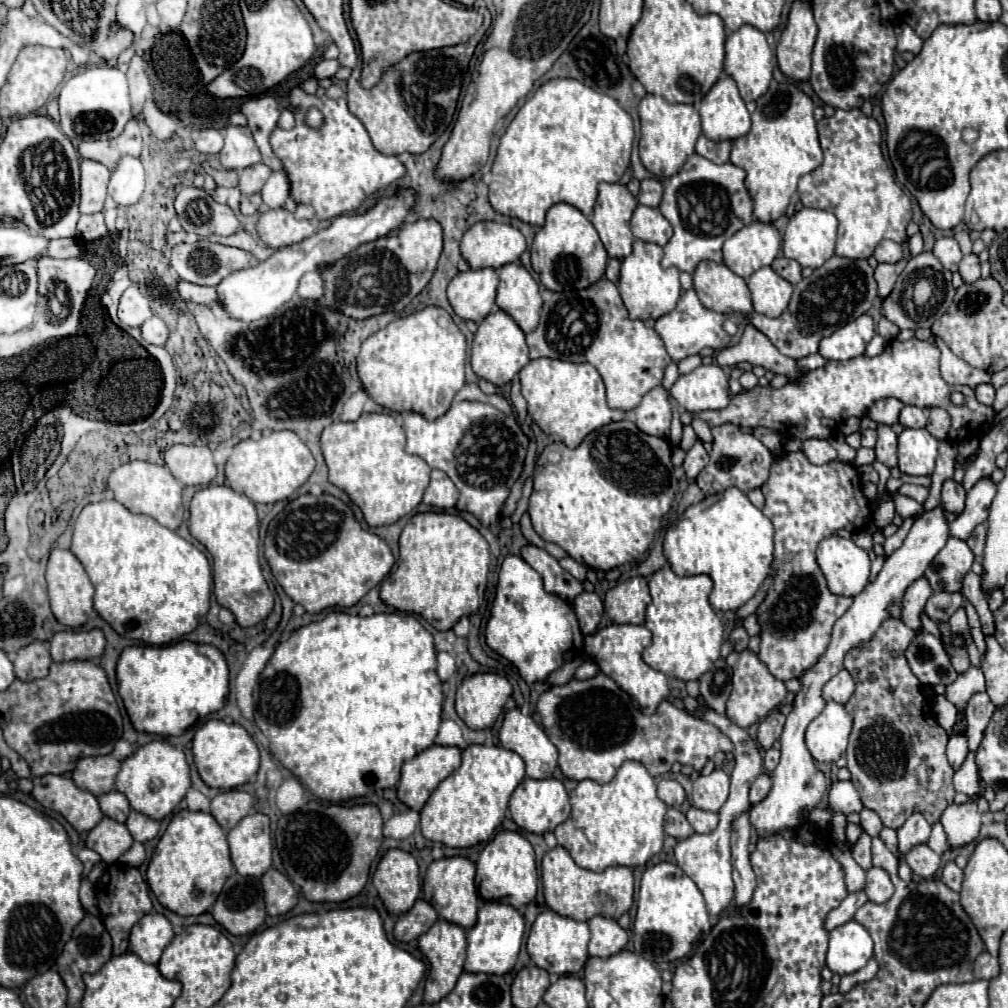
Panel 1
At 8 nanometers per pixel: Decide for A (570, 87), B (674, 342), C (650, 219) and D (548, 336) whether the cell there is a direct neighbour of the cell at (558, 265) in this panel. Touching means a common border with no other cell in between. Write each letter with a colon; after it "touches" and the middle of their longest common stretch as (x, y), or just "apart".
A: touches (564, 203)
B: apart
C: apart
D: touches (577, 289)

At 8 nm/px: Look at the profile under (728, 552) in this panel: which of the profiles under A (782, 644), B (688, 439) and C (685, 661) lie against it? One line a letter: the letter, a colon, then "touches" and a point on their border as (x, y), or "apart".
A: touches (773, 538)
B: apart
C: touches (695, 575)

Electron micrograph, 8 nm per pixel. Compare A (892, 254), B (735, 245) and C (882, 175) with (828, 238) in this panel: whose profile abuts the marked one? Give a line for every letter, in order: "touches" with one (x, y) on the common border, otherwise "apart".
A: apart
B: touches (781, 242)
C: touches (834, 215)

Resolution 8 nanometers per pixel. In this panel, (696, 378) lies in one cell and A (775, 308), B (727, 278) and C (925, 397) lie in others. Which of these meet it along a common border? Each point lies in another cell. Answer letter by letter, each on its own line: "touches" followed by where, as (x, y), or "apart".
A: apart
B: apart
C: touches (714, 409)

